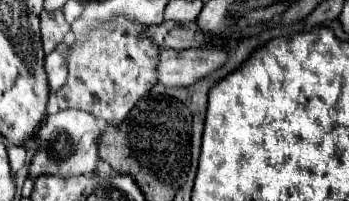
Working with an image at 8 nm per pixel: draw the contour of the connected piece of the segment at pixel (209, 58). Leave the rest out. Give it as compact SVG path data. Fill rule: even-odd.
M162 49L158 55L156 77L166 87L190 87L210 75L226 61L222 49Z

